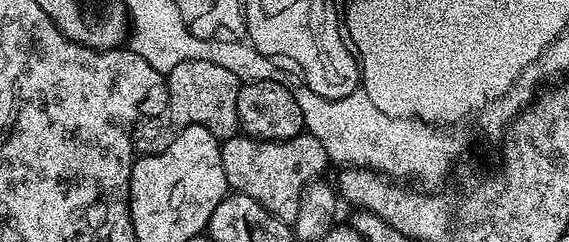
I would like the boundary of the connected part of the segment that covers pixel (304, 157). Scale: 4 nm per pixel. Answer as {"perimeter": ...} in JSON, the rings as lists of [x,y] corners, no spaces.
{"perimeter":[[[239,134],[221,141],[220,147],[227,185],[237,195],[260,202],[264,210],[288,225],[293,225],[300,211],[305,188],[317,181],[328,165],[321,136],[303,134],[290,140],[256,140],[253,136]]]}

